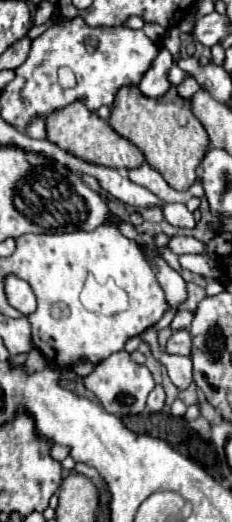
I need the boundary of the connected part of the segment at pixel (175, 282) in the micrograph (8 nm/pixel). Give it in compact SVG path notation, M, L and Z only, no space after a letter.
M148 257L148 261L150 261L150 265L158 277L158 283L160 283L160 287L166 295L166 303L168 303L168 311L156 323L156 329L164 329L170 325L174 315L178 313L178 307L188 299L188 289L186 289L186 281L182 279L182 275L172 271L164 259Z

